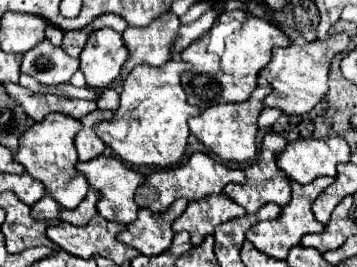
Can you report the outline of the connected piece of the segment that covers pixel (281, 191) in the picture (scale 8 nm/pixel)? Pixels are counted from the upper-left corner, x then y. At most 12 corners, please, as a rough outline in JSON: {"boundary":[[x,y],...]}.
{"boundary":[[266,133],[244,185],[222,193],[256,213],[290,201],[290,179],[276,167],[288,141]]}

